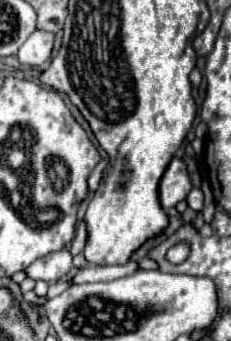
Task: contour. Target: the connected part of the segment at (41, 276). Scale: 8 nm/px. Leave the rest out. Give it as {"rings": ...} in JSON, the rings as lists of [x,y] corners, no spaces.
{"rings":[[[64,248],[54,254],[46,254],[46,258],[38,258],[38,262],[32,262],[26,268],[26,276],[50,284],[70,274],[70,270],[72,270],[72,254]]]}

